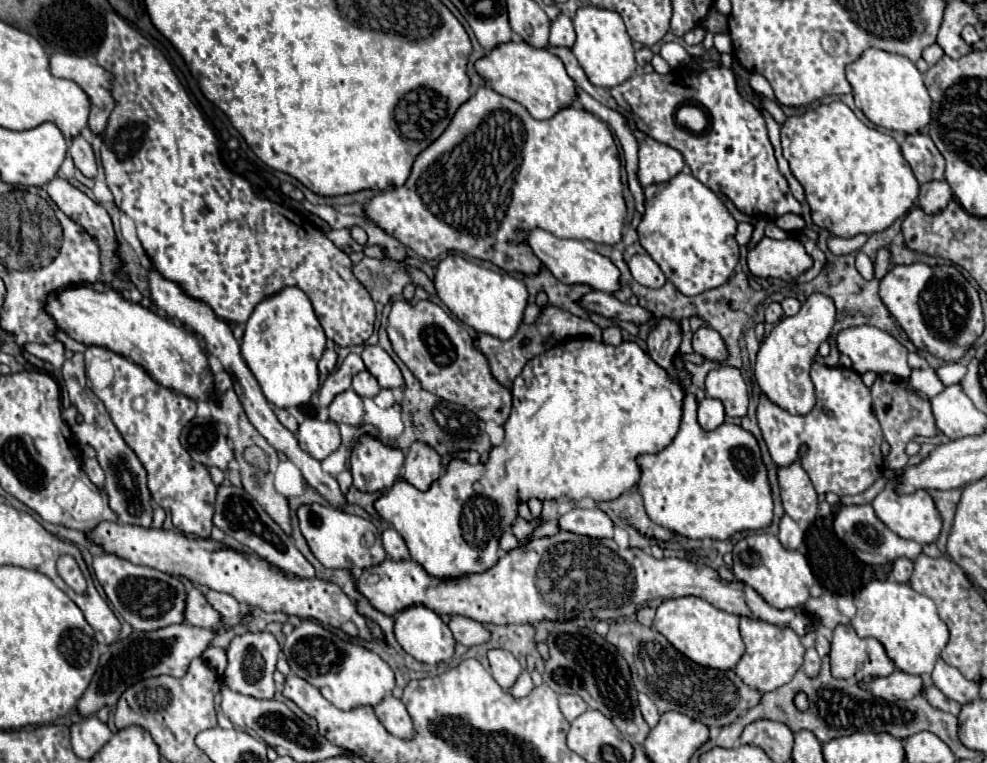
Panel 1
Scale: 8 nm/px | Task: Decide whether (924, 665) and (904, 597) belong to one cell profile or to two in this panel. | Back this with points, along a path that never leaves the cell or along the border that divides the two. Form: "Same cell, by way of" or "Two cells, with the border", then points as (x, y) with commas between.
Same cell, by way of (916, 656)

